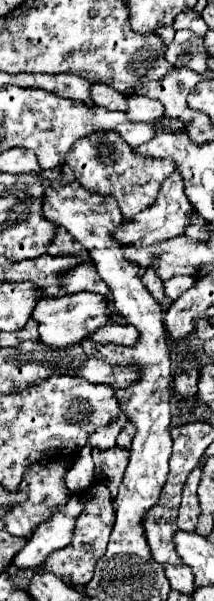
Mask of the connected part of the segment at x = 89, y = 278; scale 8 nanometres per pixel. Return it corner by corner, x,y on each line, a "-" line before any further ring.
83,262
79,264
71,274
65,274
63,286
67,286
67,294
71,292
81,292
81,290
91,290
91,292
99,292
105,298
111,298
111,290
107,290
107,284
99,278
93,262

